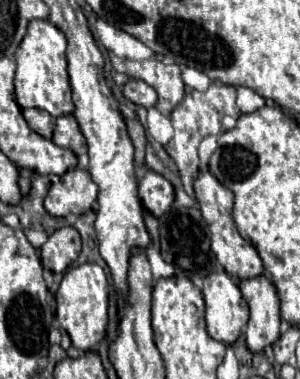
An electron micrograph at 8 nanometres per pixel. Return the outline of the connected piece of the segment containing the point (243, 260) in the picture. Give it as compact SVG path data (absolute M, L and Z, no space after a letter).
M208 170L206 172L200 172L196 176L196 182L194 182L194 190L196 190L196 198L198 198L198 204L200 204L200 212L212 232L212 238L210 238L210 244L212 244L212 252L216 254L218 262L222 264L222 268L232 276L232 278L238 278L238 280L248 280L248 278L256 278L260 274L264 274L264 266L262 266L262 260L256 252L256 248L246 242L240 234L238 234L238 228L232 220L232 204L234 204L234 194L224 188Z

